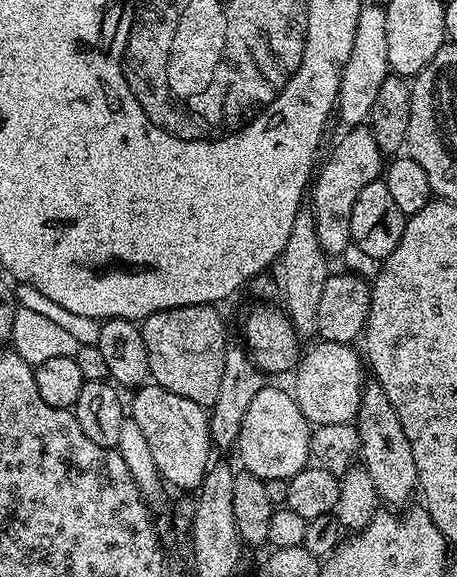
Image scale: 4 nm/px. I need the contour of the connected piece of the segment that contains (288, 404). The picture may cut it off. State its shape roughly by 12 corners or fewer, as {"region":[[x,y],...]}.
{"region":[[288,388],[247,406],[244,472],[288,481],[310,464],[309,420]]}

